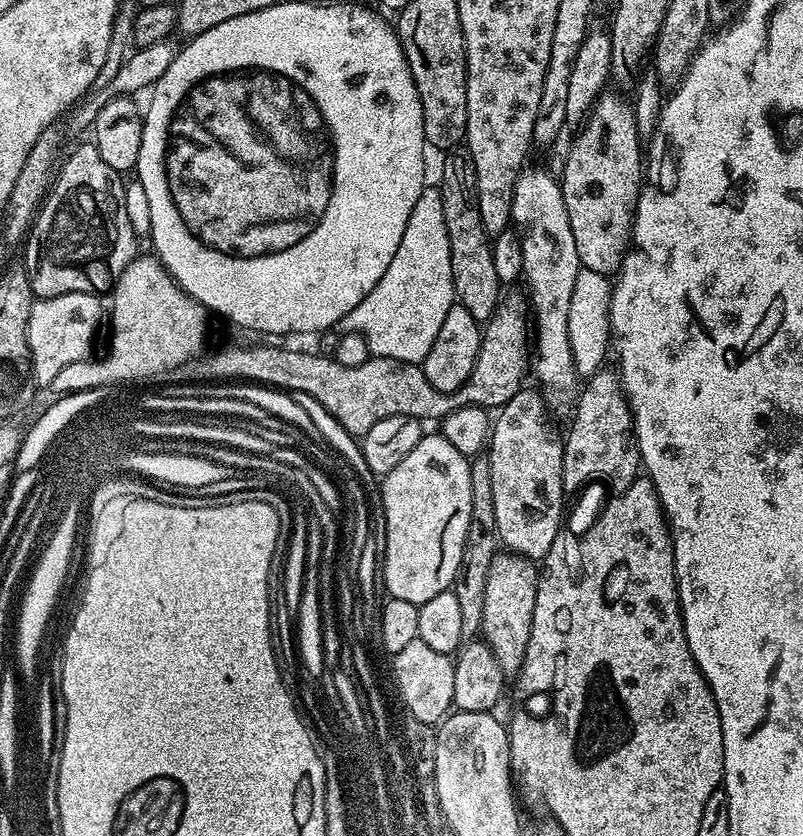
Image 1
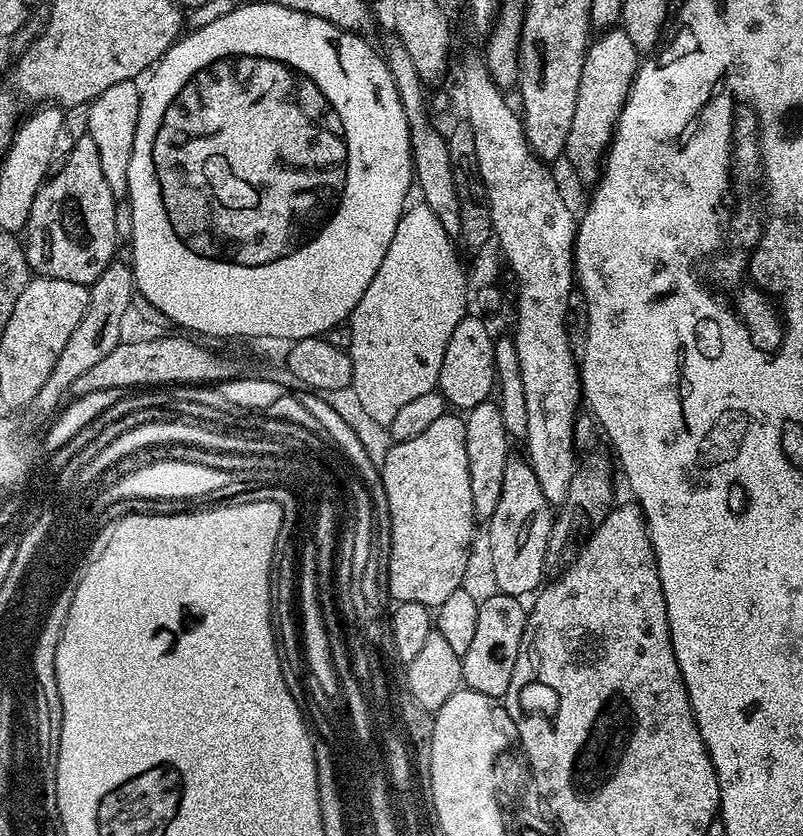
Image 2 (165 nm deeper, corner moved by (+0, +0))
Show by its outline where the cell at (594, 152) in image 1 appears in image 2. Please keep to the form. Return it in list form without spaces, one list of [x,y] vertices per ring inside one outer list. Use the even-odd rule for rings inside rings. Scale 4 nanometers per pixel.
[[[613,26],[601,31],[600,36],[589,43],[584,51],[582,78],[578,78],[578,102],[574,102],[574,118],[570,118],[570,134],[566,134],[566,146],[562,156],[584,180],[595,181],[602,172],[602,161],[612,143],[616,119],[632,79],[636,76],[638,53],[622,28]],[[637,59],[637,60],[636,60]]]

